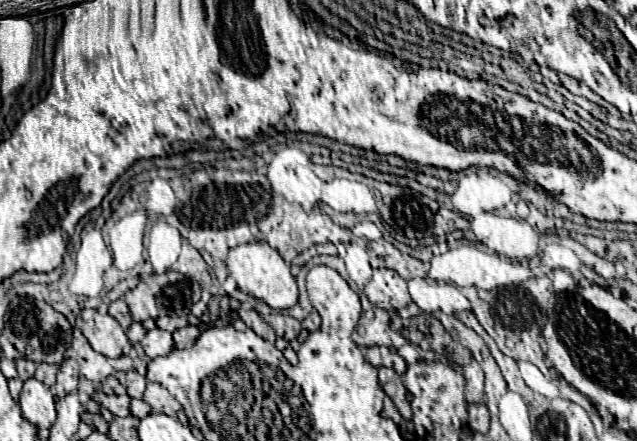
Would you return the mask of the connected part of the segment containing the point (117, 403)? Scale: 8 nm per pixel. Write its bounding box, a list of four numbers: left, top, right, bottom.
[92,392,130,416]

